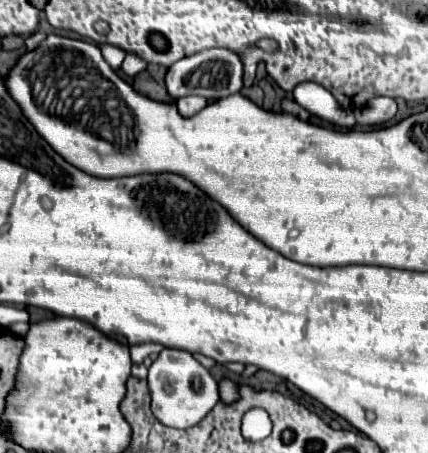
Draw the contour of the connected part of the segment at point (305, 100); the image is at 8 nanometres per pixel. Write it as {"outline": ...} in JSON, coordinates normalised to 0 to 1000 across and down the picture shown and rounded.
{"outline":[[[708,181],[703,190],[694,190],[685,199],[685,216],[699,234],[708,234],[722,252],[783,274],[783,278],[801,278],[801,283],[825,283],[829,278],[829,256],[820,243],[801,243],[797,234],[787,234],[787,221],[778,216],[773,203],[764,203],[755,190],[727,181]]]}

